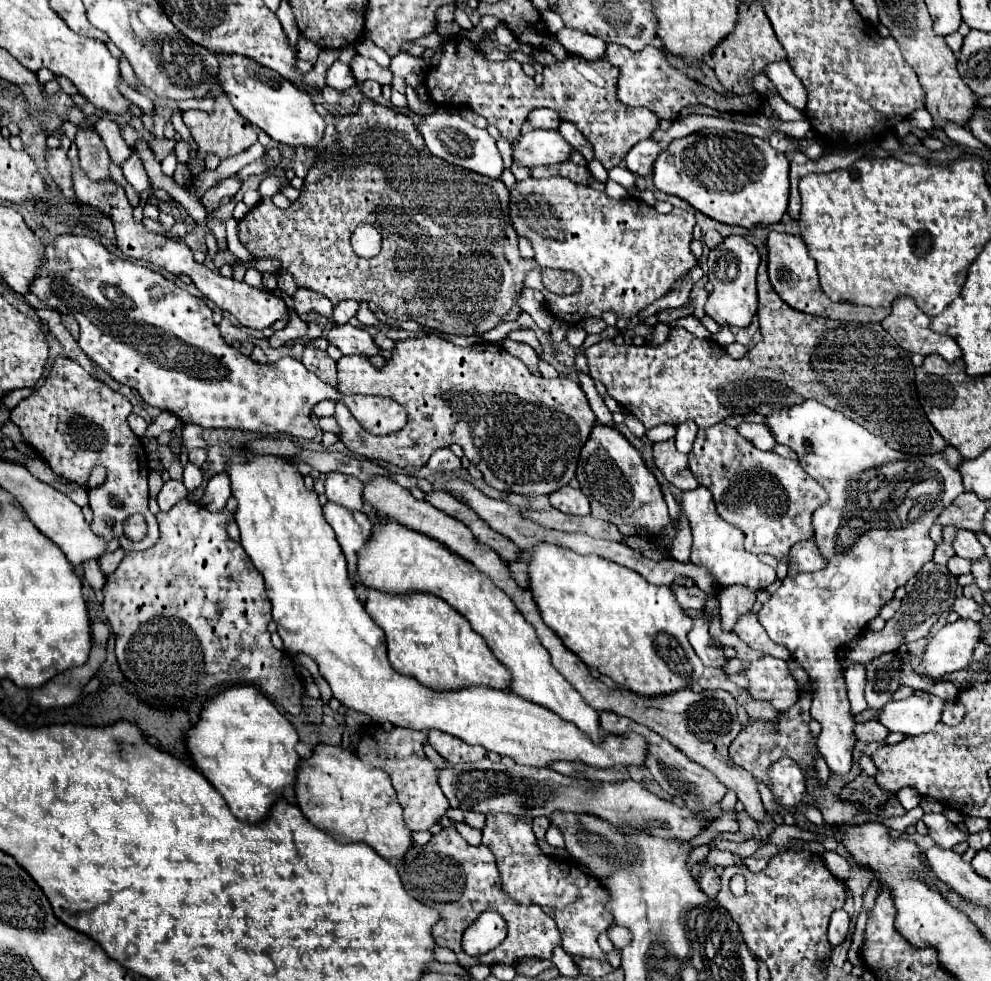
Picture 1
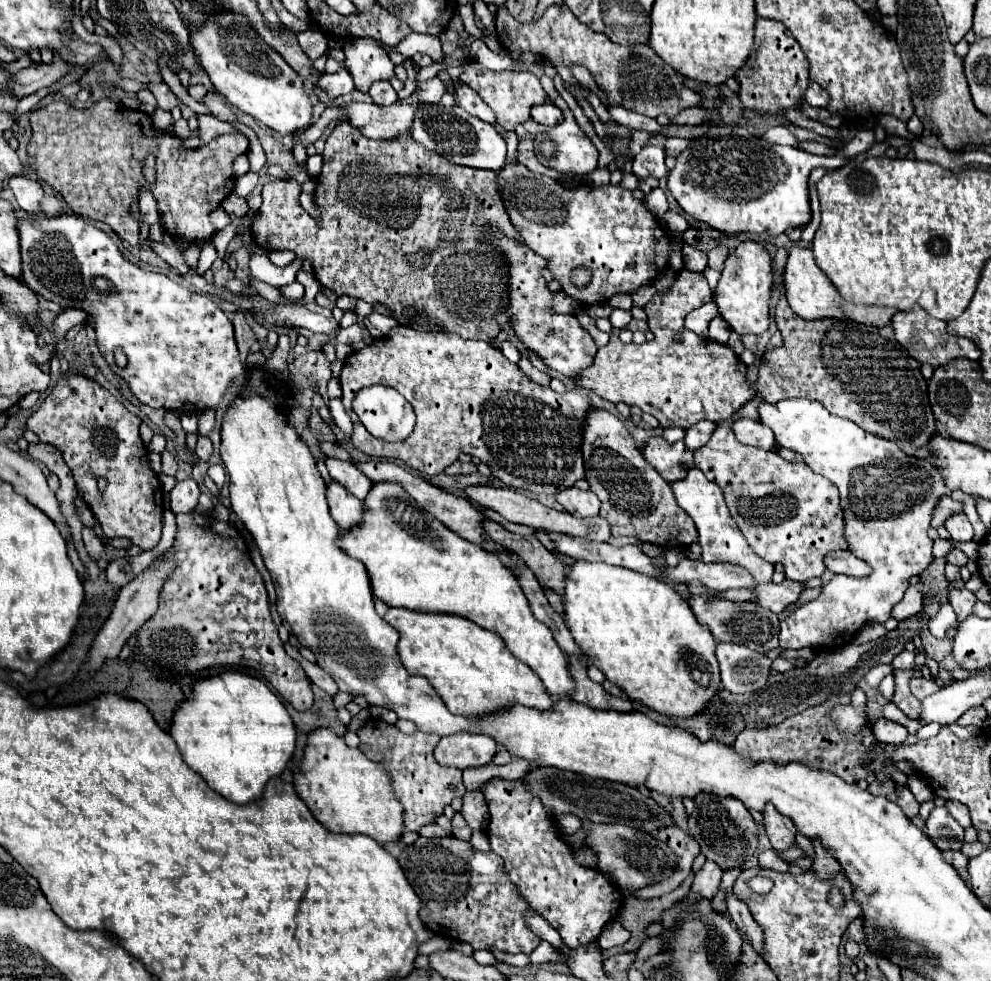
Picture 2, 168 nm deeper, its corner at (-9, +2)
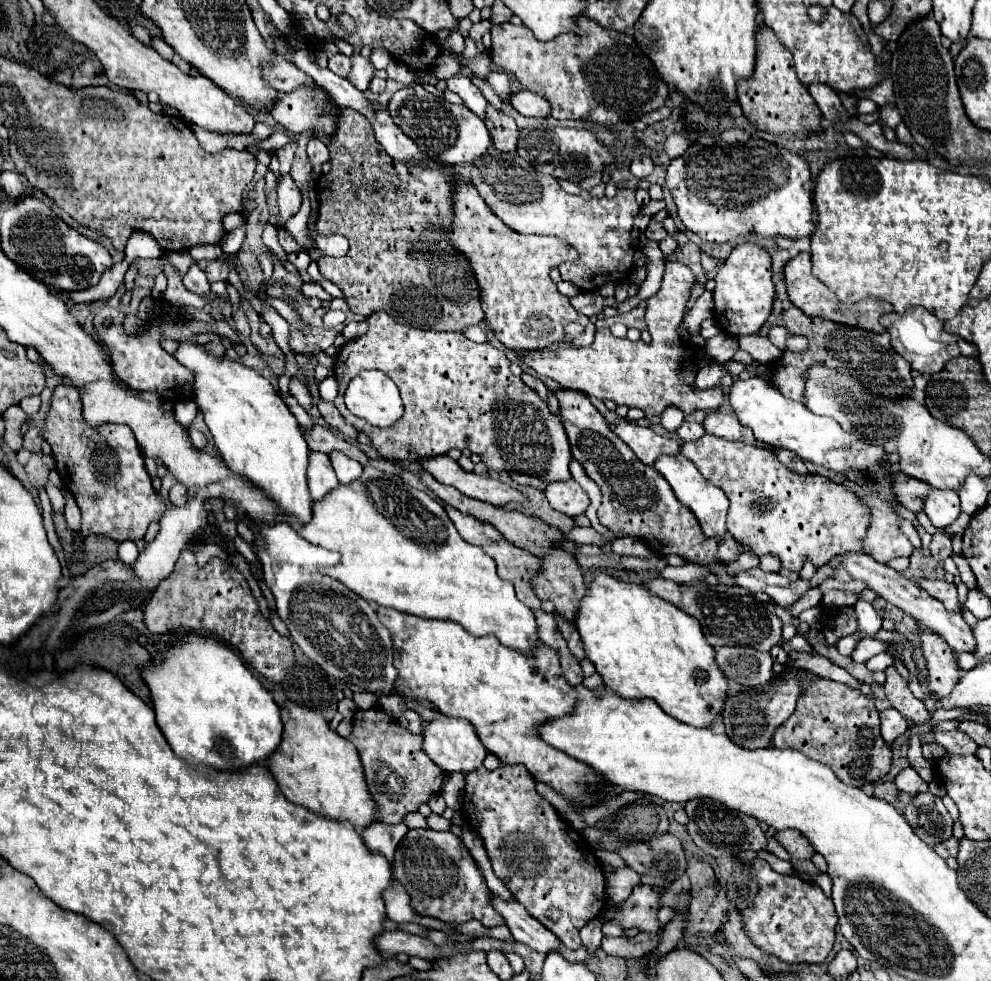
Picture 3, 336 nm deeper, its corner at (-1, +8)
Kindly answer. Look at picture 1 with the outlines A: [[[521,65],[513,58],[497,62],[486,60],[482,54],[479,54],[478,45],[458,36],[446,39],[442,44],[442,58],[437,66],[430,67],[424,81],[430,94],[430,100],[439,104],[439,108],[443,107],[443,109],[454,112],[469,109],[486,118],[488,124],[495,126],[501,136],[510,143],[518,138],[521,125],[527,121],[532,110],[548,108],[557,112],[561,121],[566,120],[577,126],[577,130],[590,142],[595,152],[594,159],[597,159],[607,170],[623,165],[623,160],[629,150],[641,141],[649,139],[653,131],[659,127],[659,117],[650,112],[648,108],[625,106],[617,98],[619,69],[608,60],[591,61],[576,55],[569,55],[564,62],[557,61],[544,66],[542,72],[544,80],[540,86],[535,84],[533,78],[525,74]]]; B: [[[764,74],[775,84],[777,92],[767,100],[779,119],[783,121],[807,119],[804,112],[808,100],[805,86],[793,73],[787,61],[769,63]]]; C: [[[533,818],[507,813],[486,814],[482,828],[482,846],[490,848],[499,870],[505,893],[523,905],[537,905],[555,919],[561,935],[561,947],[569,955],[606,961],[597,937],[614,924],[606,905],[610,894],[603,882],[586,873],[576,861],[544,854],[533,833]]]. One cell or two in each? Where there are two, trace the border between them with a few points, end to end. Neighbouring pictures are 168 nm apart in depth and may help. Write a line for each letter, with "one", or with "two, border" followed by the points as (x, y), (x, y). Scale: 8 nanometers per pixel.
A: one
B: two, border (777, 92), (783, 99), (803, 111)
C: one

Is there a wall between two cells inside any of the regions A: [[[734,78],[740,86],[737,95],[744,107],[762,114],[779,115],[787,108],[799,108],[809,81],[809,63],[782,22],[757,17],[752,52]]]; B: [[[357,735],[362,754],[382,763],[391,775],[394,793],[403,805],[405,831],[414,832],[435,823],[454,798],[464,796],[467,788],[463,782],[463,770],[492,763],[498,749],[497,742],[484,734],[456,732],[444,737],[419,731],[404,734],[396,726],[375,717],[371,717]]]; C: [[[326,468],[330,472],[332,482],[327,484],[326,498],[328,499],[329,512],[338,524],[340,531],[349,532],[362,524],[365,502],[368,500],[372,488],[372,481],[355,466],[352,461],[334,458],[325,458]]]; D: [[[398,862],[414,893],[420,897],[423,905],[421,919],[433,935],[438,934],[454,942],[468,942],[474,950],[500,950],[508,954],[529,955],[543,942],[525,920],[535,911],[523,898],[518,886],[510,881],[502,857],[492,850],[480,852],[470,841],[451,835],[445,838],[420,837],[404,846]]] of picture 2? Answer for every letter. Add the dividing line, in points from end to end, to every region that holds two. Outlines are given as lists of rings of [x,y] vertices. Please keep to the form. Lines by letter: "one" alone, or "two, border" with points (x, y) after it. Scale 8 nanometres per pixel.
A: one
B: two, border (441, 737), (433, 748), (434, 758), (444, 765), (459, 768), (462, 771)
C: two, border (332, 481), (334, 480), (339, 483), (364, 502)
D: one

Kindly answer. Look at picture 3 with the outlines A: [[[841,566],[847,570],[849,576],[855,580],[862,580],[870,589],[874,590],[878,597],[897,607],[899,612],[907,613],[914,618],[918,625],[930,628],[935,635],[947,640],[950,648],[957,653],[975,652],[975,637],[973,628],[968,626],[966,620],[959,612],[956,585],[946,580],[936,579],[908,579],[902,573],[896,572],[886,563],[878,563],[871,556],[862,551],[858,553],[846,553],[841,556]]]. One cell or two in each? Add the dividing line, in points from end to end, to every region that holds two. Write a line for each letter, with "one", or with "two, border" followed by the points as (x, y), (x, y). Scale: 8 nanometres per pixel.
A: two, border (910, 581), (917, 584), (948, 609), (958, 611)

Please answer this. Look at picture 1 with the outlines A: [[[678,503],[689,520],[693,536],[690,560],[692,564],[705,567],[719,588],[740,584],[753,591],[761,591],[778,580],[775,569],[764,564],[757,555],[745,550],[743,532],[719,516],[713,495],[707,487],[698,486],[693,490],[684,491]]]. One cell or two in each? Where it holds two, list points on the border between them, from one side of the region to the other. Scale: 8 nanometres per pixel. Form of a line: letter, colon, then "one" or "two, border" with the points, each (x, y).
A: one

